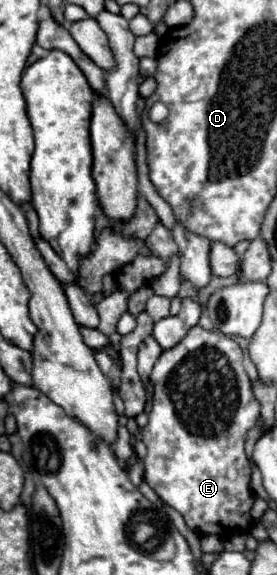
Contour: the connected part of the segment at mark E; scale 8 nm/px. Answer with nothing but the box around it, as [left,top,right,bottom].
[143,326,259,540]

